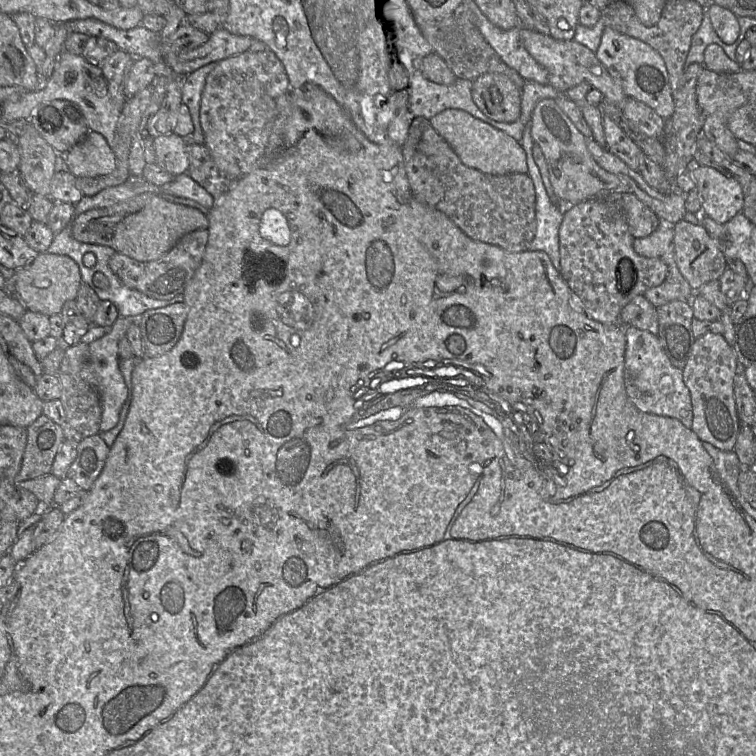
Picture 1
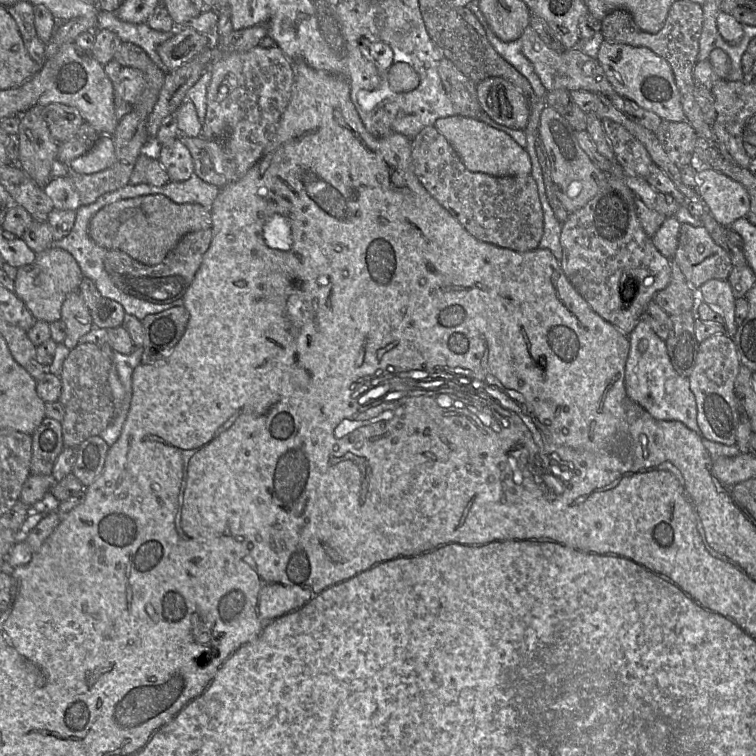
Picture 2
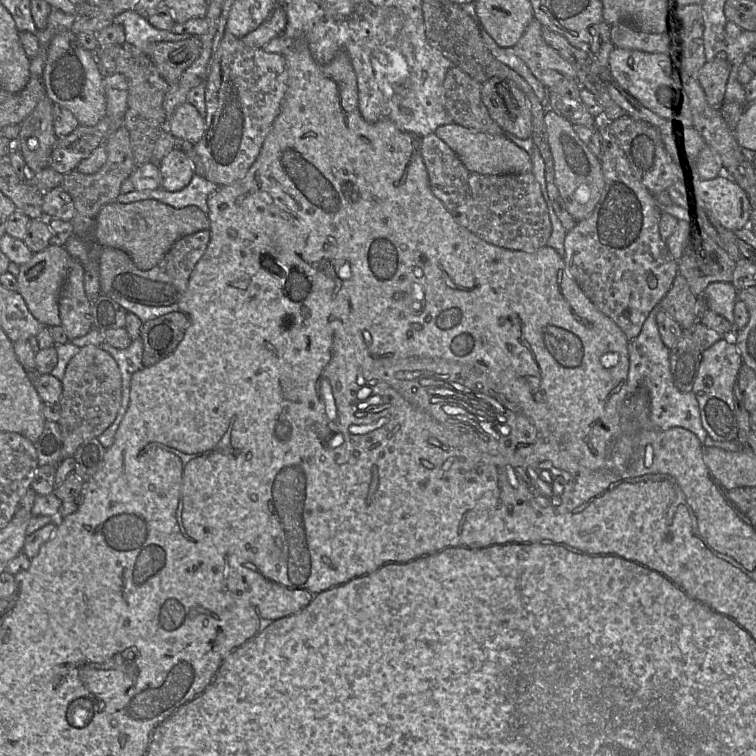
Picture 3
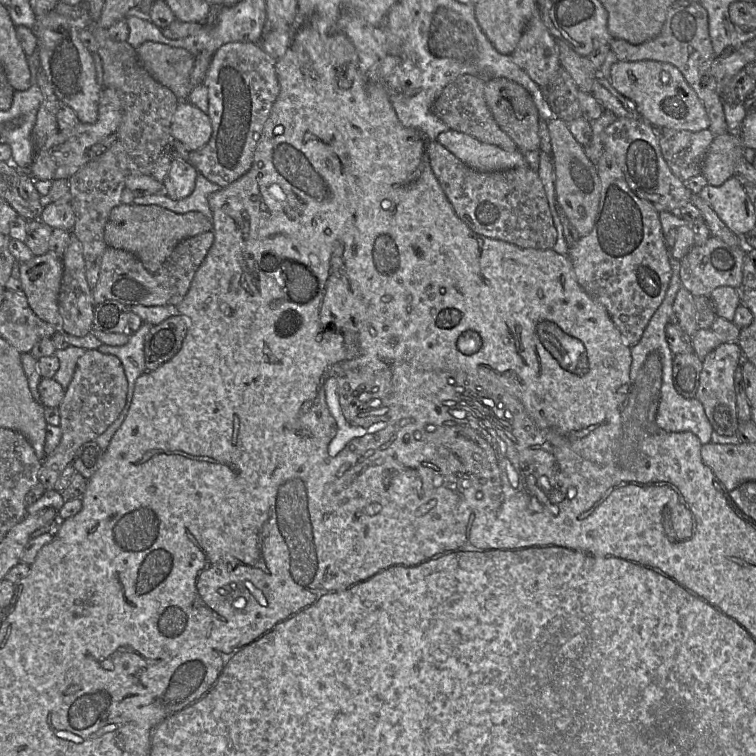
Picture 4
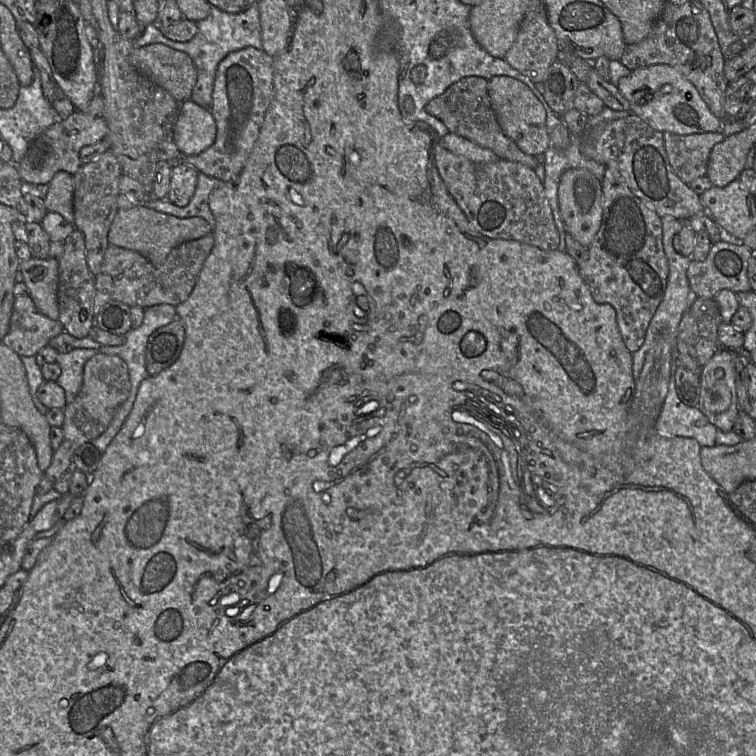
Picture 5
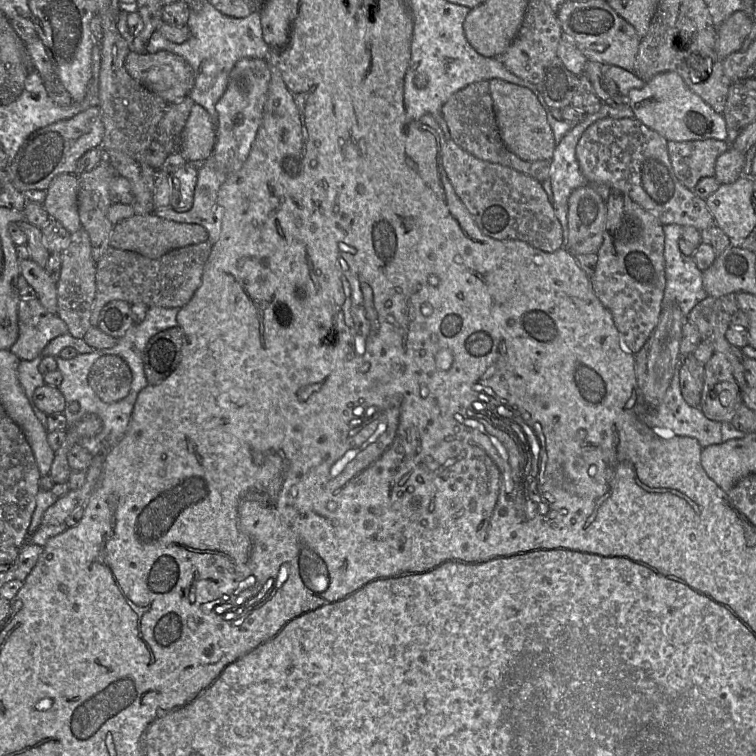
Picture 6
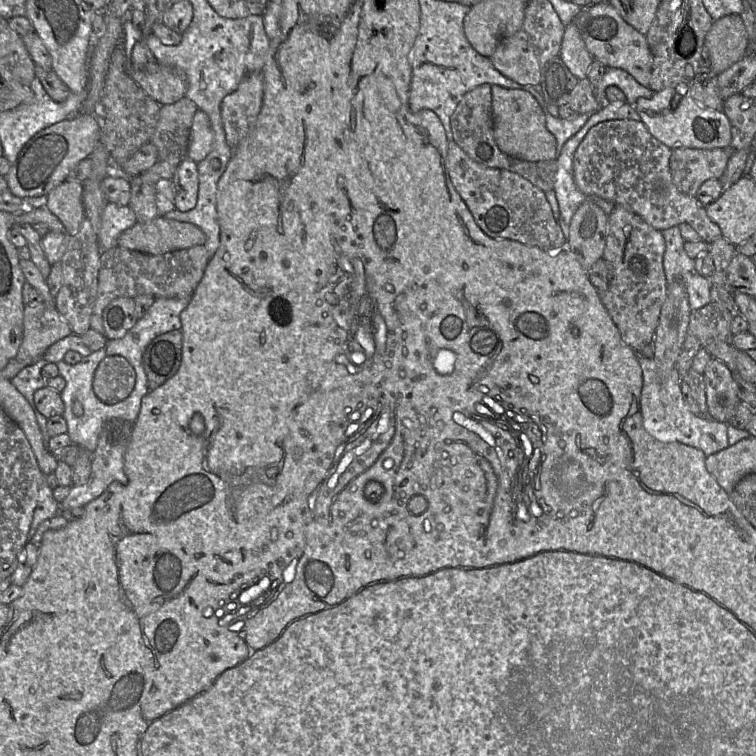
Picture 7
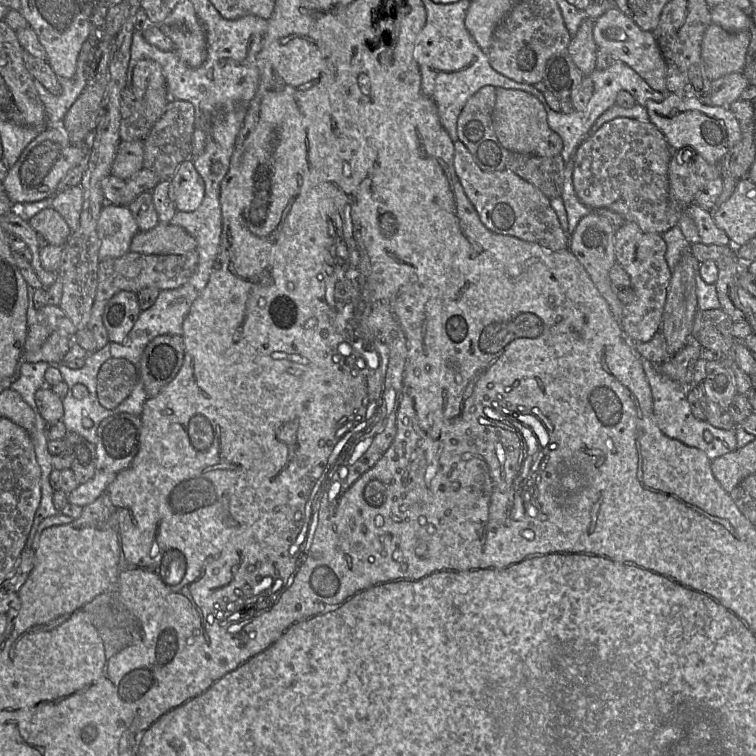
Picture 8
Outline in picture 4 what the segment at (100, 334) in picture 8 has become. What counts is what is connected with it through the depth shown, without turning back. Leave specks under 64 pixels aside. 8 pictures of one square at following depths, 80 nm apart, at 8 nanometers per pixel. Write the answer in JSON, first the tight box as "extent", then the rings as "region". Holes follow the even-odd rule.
{"extent":[92,231,213,306],"region":[[[213,231],[182,240],[155,272],[149,272],[134,254],[107,247],[102,257],[99,279],[92,290],[94,306],[108,300],[126,306],[177,306],[186,296],[192,279],[213,244]]]}

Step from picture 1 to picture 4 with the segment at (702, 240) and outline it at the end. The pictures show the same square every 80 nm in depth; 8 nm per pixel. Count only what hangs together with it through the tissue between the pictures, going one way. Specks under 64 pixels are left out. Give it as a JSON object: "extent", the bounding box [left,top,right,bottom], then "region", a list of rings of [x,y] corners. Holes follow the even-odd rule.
{"extent":[680,236,746,296],"region":[[[711,236],[703,245],[693,245],[680,260],[680,279],[682,287],[695,296],[710,296],[711,292],[721,286],[735,289],[742,287],[742,266],[746,257],[746,247],[730,246],[715,236]]]}

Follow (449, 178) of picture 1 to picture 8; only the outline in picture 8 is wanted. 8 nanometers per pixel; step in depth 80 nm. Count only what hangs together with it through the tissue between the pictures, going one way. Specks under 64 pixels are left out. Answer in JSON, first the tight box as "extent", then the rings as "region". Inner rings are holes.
{"extent":[454,141,569,251],"region":[[[462,141],[454,143],[454,168],[466,195],[475,207],[481,222],[492,232],[513,236],[520,240],[539,245],[546,251],[568,249],[569,237],[561,227],[550,199],[537,187],[511,171],[485,171],[479,167]]]}

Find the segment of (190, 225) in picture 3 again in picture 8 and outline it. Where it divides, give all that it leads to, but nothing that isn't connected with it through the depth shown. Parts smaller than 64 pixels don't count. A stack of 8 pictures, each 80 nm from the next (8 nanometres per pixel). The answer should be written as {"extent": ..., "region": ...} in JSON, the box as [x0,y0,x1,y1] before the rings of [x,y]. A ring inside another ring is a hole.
{"extent":[130,222,196,255],"region":[[[159,222],[153,229],[138,231],[130,251],[150,255],[180,255],[195,250],[196,240],[182,227]]]}

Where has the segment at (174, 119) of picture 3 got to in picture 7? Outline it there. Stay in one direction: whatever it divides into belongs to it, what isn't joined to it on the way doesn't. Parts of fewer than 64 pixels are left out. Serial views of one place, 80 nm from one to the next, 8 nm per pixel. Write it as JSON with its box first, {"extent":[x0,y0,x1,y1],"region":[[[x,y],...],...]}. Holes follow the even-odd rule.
{"extent":[186,109,213,163],"region":[[[198,109],[192,121],[186,157],[199,163],[211,152],[212,144],[213,131],[209,117]]]}

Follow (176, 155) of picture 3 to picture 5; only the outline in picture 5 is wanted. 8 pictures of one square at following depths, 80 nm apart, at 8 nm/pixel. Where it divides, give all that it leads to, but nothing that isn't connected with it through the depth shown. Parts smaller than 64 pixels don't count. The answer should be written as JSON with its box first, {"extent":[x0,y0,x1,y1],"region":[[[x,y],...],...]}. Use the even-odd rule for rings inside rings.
{"extent":[167,164,198,207],"region":[[[173,164],[167,199],[178,207],[189,204],[197,184],[198,170],[190,164]]]}

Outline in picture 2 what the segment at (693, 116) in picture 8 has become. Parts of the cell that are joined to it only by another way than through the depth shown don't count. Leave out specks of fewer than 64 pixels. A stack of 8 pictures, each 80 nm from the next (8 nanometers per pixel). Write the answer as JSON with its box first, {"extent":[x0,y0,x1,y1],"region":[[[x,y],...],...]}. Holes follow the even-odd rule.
{"extent":[596,40,687,121],"region":[[[607,40],[600,45],[596,58],[617,94],[636,102],[663,120],[687,121],[673,71],[664,58],[646,47],[611,43]]]}

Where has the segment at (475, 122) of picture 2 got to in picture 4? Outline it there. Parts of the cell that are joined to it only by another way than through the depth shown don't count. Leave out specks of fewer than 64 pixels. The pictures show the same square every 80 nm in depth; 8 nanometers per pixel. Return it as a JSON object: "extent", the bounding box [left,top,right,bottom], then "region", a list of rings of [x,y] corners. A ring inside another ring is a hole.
{"extent":[437,129,529,171],"region":[[[453,129],[440,133],[437,140],[463,163],[479,171],[502,171],[529,166],[524,152],[519,149],[506,151]]]}

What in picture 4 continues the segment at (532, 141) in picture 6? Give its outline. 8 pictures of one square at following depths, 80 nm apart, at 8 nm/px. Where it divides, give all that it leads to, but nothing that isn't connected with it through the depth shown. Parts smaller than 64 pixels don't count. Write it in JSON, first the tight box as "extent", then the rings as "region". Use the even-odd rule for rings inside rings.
{"extent":[484,78,540,151],"region":[[[495,78],[486,82],[484,95],[498,125],[516,143],[518,149],[521,151],[540,151],[540,114],[531,94],[515,81],[507,78]]]}

